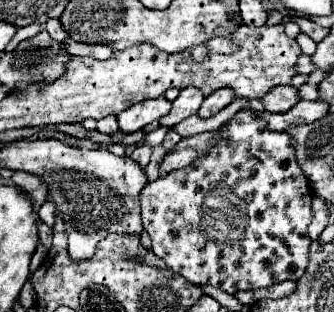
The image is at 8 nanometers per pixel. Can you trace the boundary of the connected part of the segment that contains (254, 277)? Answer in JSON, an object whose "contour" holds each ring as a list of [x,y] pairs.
{"contour":[[[241,109],[237,111],[237,115],[221,127],[223,133],[223,141],[213,147],[213,151],[209,151],[207,157],[197,159],[197,163],[191,163],[189,167],[171,171],[163,177],[159,177],[153,183],[147,183],[141,191],[141,217],[143,217],[143,227],[147,229],[151,243],[153,243],[153,253],[165,261],[165,265],[183,275],[189,283],[193,285],[213,285],[225,293],[235,293],[245,291],[245,289],[261,289],[261,287],[269,287],[275,283],[281,283],[285,279],[299,279],[307,267],[309,261],[309,243],[311,239],[307,237],[307,225],[311,219],[311,191],[309,191],[309,183],[303,175],[303,171],[299,171],[297,161],[293,159],[293,141],[289,139],[289,135],[285,133],[277,133],[277,131],[269,131],[265,127],[263,119],[253,119],[253,115],[249,115],[249,109]]]}

